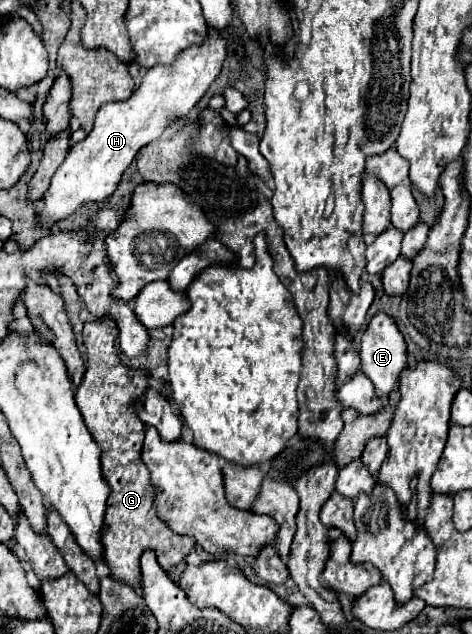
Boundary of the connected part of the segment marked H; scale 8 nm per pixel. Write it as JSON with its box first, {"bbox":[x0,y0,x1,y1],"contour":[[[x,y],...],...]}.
{"bbox":[40,30,228,226],"contour":[[[210,30],[206,42],[198,48],[188,48],[176,56],[170,66],[150,68],[138,90],[126,102],[106,102],[96,114],[92,130],[84,140],[70,146],[70,152],[62,166],[56,170],[56,176],[50,182],[50,188],[42,196],[44,208],[40,212],[40,222],[52,226],[58,220],[70,216],[76,208],[92,200],[104,200],[120,182],[122,172],[130,166],[138,150],[152,140],[160,138],[166,130],[166,124],[176,118],[188,116],[188,112],[198,104],[206,94],[214,78],[218,76],[222,62],[226,58],[228,40],[224,34]]]}

